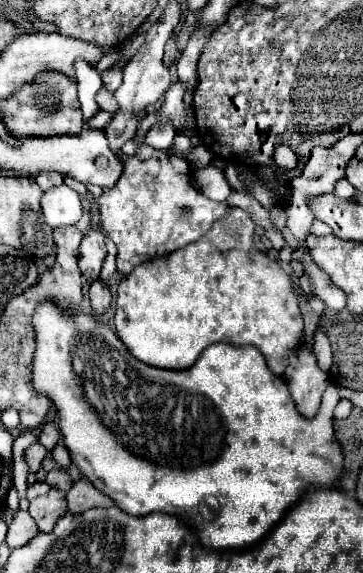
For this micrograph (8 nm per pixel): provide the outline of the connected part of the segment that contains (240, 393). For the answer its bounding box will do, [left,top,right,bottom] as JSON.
[33,301,343,549]

